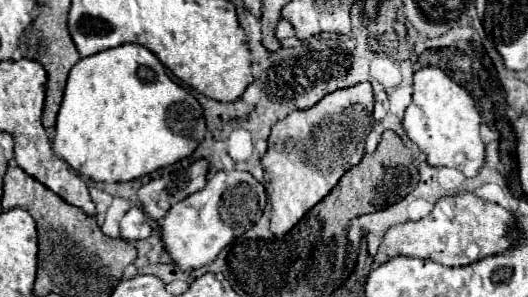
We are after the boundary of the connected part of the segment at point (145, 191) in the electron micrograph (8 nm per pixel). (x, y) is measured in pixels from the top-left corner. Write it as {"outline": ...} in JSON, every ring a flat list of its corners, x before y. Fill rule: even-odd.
{"outline":[[198,160,180,172,164,174,164,176,144,184,138,190,138,200,142,202,144,212,152,220,162,220,166,216,168,208,172,208,172,204,176,204,176,202,184,200,186,196,204,188,206,174,208,174,208,162]]}

